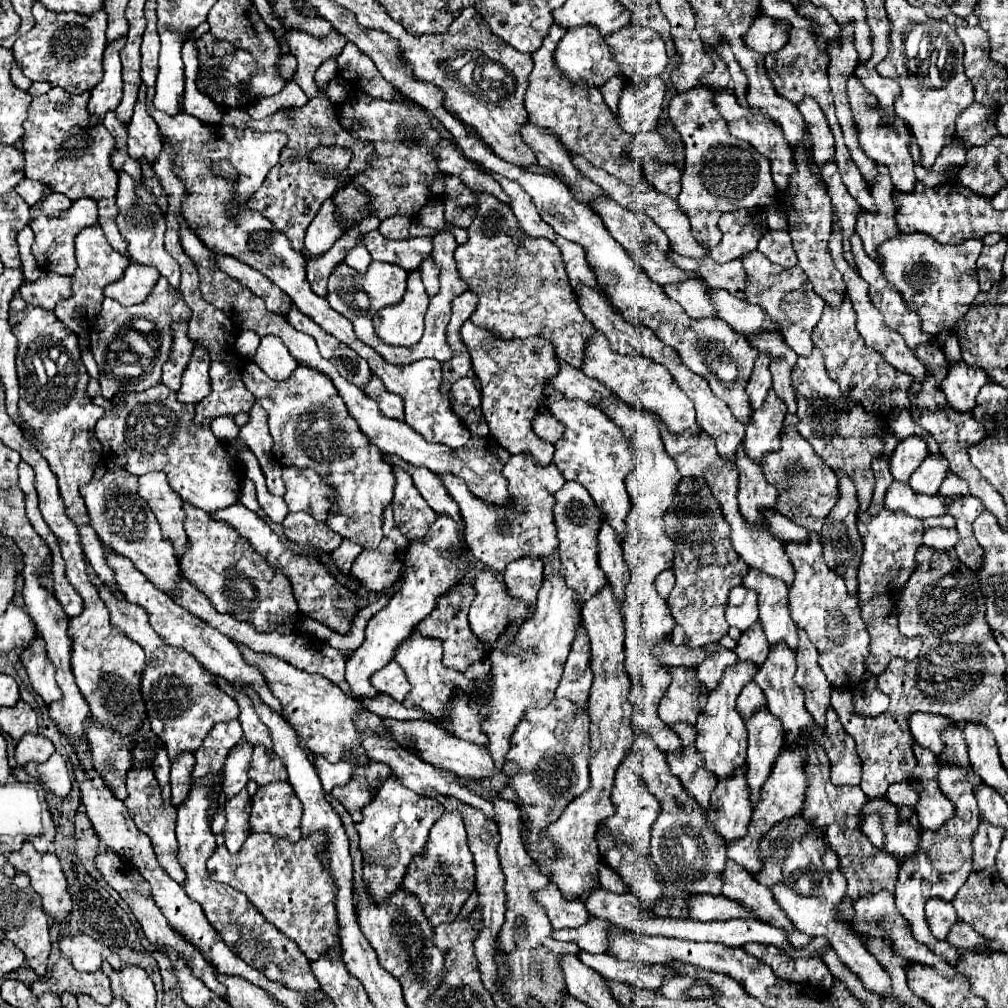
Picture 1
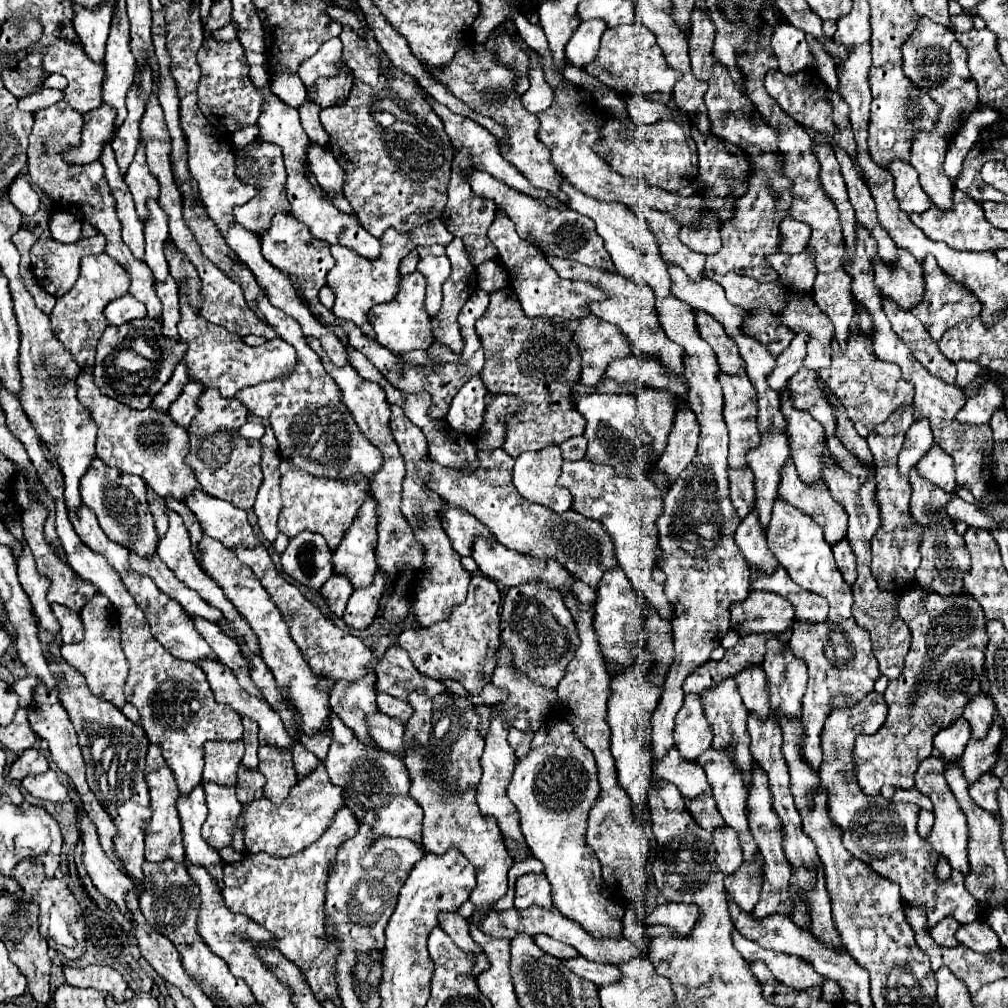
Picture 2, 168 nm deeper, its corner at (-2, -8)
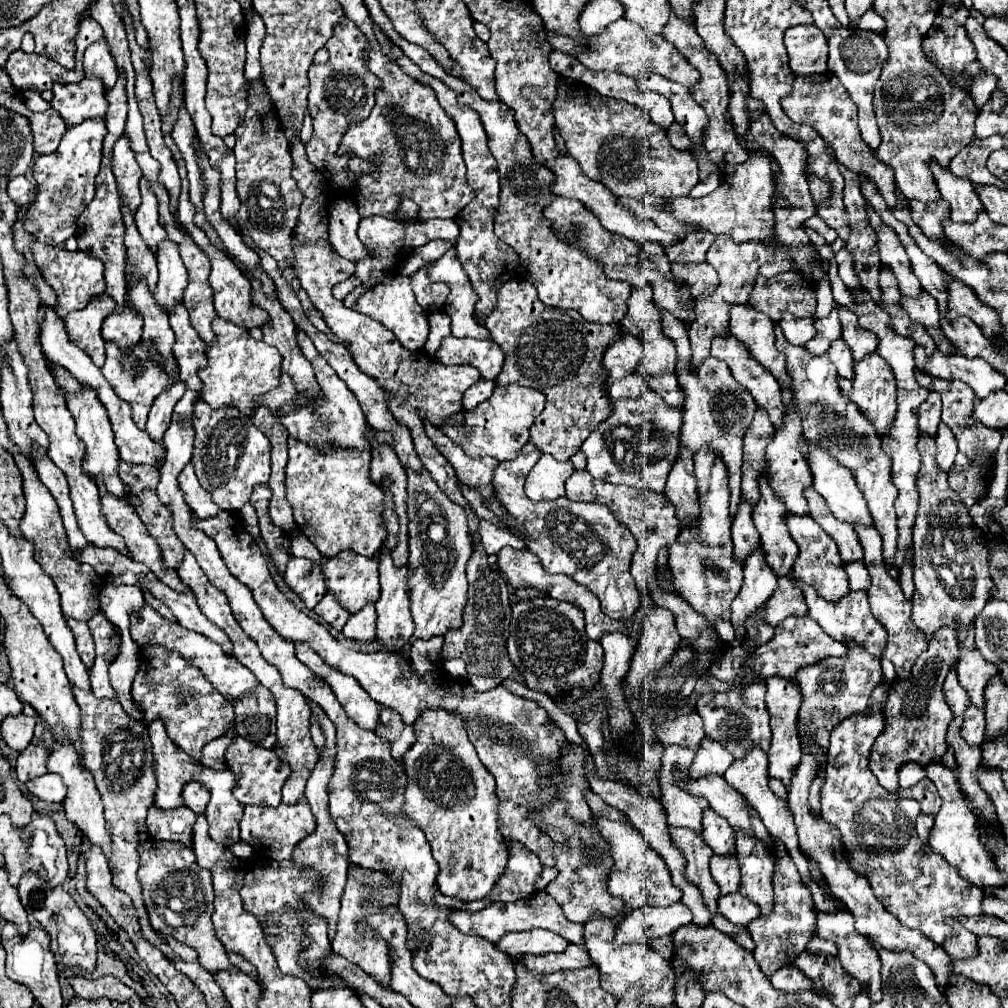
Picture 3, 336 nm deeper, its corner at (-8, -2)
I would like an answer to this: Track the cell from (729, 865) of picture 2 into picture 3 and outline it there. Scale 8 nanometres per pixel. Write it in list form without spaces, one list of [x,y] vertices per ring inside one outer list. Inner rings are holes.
[[[714,855],[710,859],[710,873],[712,873],[714,881],[720,887],[720,897],[738,891],[738,887],[740,887],[740,869],[738,869],[736,857],[726,855],[722,859],[720,855]]]

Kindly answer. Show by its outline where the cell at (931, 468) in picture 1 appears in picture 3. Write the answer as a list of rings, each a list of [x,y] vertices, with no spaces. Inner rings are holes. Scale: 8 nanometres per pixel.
[[[940,423],[938,427],[938,433],[936,433],[936,461],[940,465],[940,469],[948,471],[954,463],[954,457],[958,453],[958,447],[956,447],[956,439],[954,439],[954,433],[950,431],[950,427],[946,427],[946,423]]]

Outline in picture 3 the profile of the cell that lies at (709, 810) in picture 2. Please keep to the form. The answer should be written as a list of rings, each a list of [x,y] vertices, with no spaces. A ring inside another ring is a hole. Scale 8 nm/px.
[[[708,809],[704,813],[704,841],[712,847],[712,851],[716,855],[736,855],[734,851],[734,843],[736,843],[736,833],[734,829],[726,823],[726,819],[722,819],[716,811]]]

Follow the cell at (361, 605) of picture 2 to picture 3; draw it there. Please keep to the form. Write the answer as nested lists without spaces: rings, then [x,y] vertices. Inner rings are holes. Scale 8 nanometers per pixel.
[[[366,605],[358,615],[350,615],[342,629],[342,635],[356,643],[370,643],[376,635],[376,611],[374,605]]]

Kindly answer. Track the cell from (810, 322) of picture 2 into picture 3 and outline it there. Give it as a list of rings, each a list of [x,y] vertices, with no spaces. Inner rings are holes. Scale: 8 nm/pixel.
[[[838,339],[832,343],[830,351],[828,351],[830,361],[836,365],[840,377],[844,379],[854,379],[854,359],[852,359],[852,351],[850,347],[844,343],[844,339]]]

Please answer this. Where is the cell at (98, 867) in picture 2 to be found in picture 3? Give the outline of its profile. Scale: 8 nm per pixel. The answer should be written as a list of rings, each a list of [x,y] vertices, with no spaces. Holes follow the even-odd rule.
[[[60,743],[58,747],[50,749],[50,755],[48,755],[48,761],[46,761],[46,769],[50,773],[58,773],[62,777],[62,781],[66,783],[68,787],[68,795],[64,799],[64,811],[66,811],[66,817],[70,821],[74,821],[74,825],[90,839],[92,845],[98,845],[102,847],[104,855],[110,857],[110,835],[106,835],[106,825],[104,825],[104,813],[102,813],[102,801],[100,801],[100,795],[98,795],[98,789],[94,785],[94,777],[82,769],[80,765],[80,757],[78,753],[70,747],[70,743]]]

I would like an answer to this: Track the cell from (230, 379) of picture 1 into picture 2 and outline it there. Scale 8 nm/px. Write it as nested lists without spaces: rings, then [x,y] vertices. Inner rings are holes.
[[[206,389],[200,397],[200,413],[192,419],[188,465],[194,469],[204,493],[230,501],[240,509],[252,509],[262,481],[260,471],[262,445],[259,440],[242,439],[238,427],[246,423],[248,407],[236,397],[220,397],[218,389]]]

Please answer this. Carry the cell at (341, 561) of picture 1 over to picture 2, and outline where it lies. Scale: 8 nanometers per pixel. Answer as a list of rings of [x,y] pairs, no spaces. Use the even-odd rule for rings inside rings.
[[[334,573],[334,575],[322,585],[320,593],[326,597],[332,615],[340,617],[340,615],[344,613],[344,609],[346,609],[348,597],[352,595],[352,583],[348,581],[348,577]]]

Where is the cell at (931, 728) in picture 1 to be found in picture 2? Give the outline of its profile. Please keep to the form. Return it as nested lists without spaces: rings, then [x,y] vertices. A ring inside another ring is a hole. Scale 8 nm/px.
[[[960,719],[956,723],[952,723],[948,729],[942,729],[940,733],[936,733],[934,737],[934,749],[940,753],[940,757],[944,757],[946,761],[958,759],[960,753],[964,753],[964,745],[970,739],[970,727],[968,721]]]

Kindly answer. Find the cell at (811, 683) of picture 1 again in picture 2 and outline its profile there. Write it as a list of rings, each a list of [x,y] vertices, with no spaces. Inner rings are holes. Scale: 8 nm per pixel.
[[[872,691],[868,693],[862,701],[858,701],[858,705],[852,705],[852,709],[832,709],[832,713],[828,715],[828,721],[824,723],[822,729],[822,757],[824,757],[824,765],[820,765],[820,785],[824,789],[828,789],[828,811],[832,821],[844,831],[844,847],[854,855],[860,857],[860,861],[868,863],[874,871],[878,871],[880,875],[888,877],[890,881],[896,881],[900,885],[900,895],[904,899],[906,905],[910,907],[924,907],[926,915],[928,915],[928,927],[934,927],[940,919],[944,917],[954,917],[958,923],[972,923],[976,919],[980,919],[980,903],[968,893],[966,885],[964,885],[964,875],[960,871],[952,871],[948,881],[936,881],[934,879],[934,867],[938,863],[938,853],[930,849],[930,845],[926,843],[926,839],[922,839],[916,831],[916,821],[918,821],[918,807],[910,805],[910,803],[892,803],[884,797],[866,797],[856,779],[854,779],[854,757],[852,757],[852,749],[854,749],[854,739],[856,735],[872,735],[876,733],[884,721],[886,721],[886,701],[880,693]]]

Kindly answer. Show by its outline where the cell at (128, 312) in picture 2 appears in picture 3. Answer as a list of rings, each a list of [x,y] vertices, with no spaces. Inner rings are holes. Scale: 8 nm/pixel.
[[[124,307],[122,313],[114,311],[110,317],[106,317],[102,325],[102,339],[118,343],[122,351],[130,351],[130,347],[138,343],[140,335],[142,335],[142,315],[128,307]]]

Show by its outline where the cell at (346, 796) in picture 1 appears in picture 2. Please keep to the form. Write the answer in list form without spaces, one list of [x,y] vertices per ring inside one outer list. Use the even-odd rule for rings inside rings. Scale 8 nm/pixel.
[[[342,807],[334,813],[332,825],[324,831],[324,835],[292,857],[248,853],[236,863],[224,863],[222,897],[226,907],[260,923],[278,939],[278,949],[286,959],[302,969],[312,993],[320,1003],[324,999],[332,999],[336,1001],[336,1005],[342,1005],[336,979],[336,957],[340,955],[340,945],[326,935],[328,917],[324,909],[324,893],[330,865],[336,857],[338,847],[346,839],[354,837],[358,833],[358,827],[360,823],[356,821],[356,817],[352,817],[352,811],[348,807]]]

